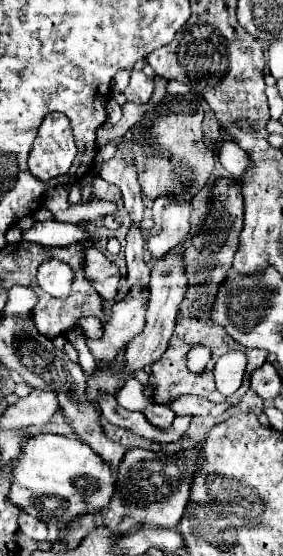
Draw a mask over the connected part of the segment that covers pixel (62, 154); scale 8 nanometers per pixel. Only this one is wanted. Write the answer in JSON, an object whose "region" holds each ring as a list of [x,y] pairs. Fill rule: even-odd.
{"region":[[[63,113],[47,115],[29,153],[29,171],[41,181],[51,181],[67,173],[73,157],[75,141],[67,117]]]}

